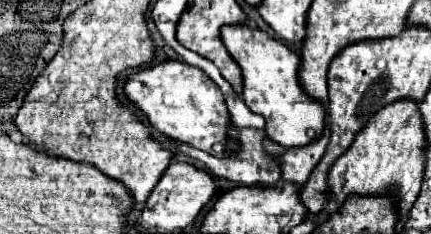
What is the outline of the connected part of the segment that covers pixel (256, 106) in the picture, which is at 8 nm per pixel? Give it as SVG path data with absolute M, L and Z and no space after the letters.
M250 24L222 26L220 34L226 50L242 70L242 98L252 112L264 116L268 138L272 138L284 148L302 146L316 140L322 134L326 112L316 100L308 98L298 84L300 56L294 54L280 40L272 38L268 32L254 28Z

